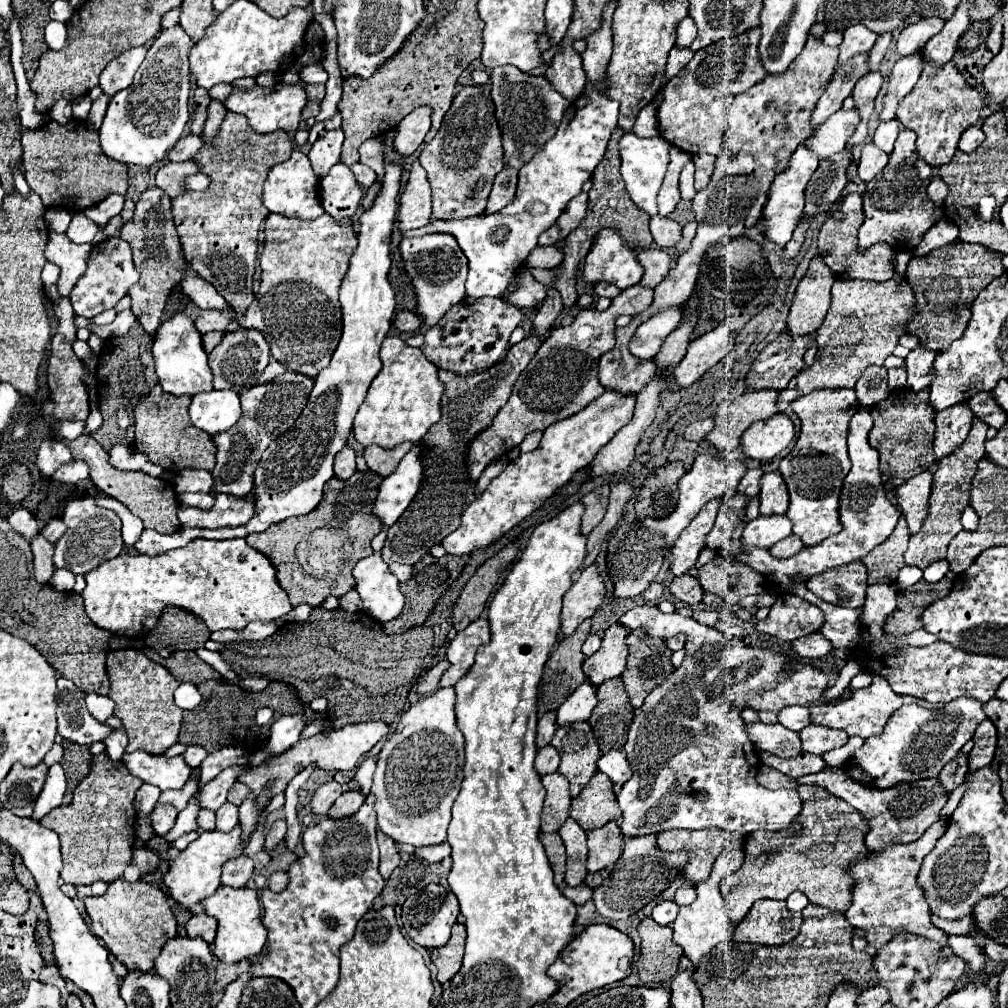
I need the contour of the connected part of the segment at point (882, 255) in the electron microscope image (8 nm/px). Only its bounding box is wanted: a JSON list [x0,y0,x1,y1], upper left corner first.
[818,193,894,281]

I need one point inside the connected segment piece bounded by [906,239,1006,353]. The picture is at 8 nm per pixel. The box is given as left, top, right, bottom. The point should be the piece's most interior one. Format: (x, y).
(945, 282)

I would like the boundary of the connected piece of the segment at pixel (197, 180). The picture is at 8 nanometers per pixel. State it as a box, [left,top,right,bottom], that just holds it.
[184,172,208,191]

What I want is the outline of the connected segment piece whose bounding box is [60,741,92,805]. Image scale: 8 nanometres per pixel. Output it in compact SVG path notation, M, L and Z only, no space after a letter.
M62 741L60 743L64 747L64 757L62 757L62 767L68 779L68 787L66 787L66 795L64 795L64 805L70 803L72 799L72 791L76 789L78 781L88 775L88 767L90 767L90 751L86 745L72 745L70 741Z

